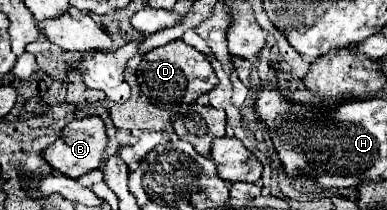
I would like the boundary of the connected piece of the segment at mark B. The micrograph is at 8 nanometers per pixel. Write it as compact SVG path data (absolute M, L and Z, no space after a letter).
M88 116L82 120L68 122L66 128L60 132L58 140L42 152L42 158L60 174L64 174L68 178L80 178L82 174L92 172L100 166L100 162L104 160L106 144L108 144L108 136L106 136L104 122L98 116Z

